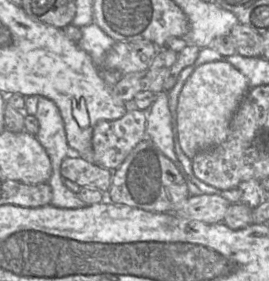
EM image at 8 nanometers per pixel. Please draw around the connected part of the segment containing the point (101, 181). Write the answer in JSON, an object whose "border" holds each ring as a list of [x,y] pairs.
{"border":[[[76,154],[68,155],[61,164],[61,175],[80,187],[109,191],[113,171],[90,163]]]}

